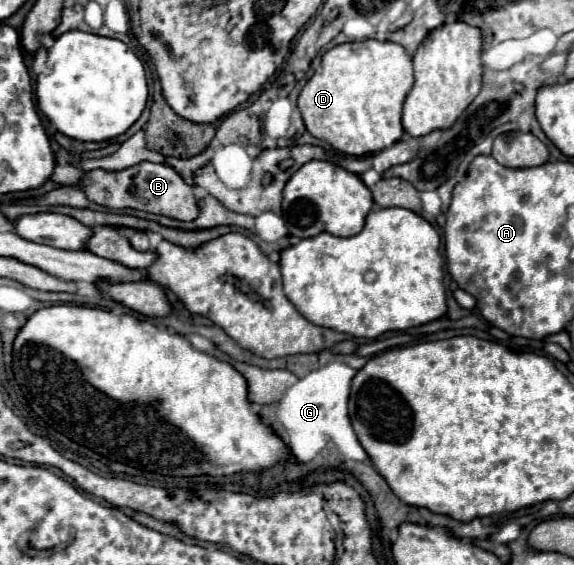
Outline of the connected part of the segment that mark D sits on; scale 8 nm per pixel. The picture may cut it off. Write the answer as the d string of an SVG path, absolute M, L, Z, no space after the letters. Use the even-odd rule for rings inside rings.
M365 39L329 49L315 75L299 95L299 111L307 131L341 153L365 155L381 151L403 137L401 109L413 87L411 55L399 43Z

